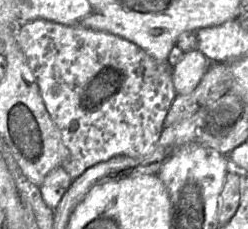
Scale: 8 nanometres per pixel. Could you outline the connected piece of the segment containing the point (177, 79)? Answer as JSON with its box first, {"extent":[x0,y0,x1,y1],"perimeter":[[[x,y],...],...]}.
{"extent":[172,50,209,95],"perimeter":[[[199,50],[184,53],[181,61],[172,68],[175,91],[178,95],[192,93],[209,67],[209,59]]]}

